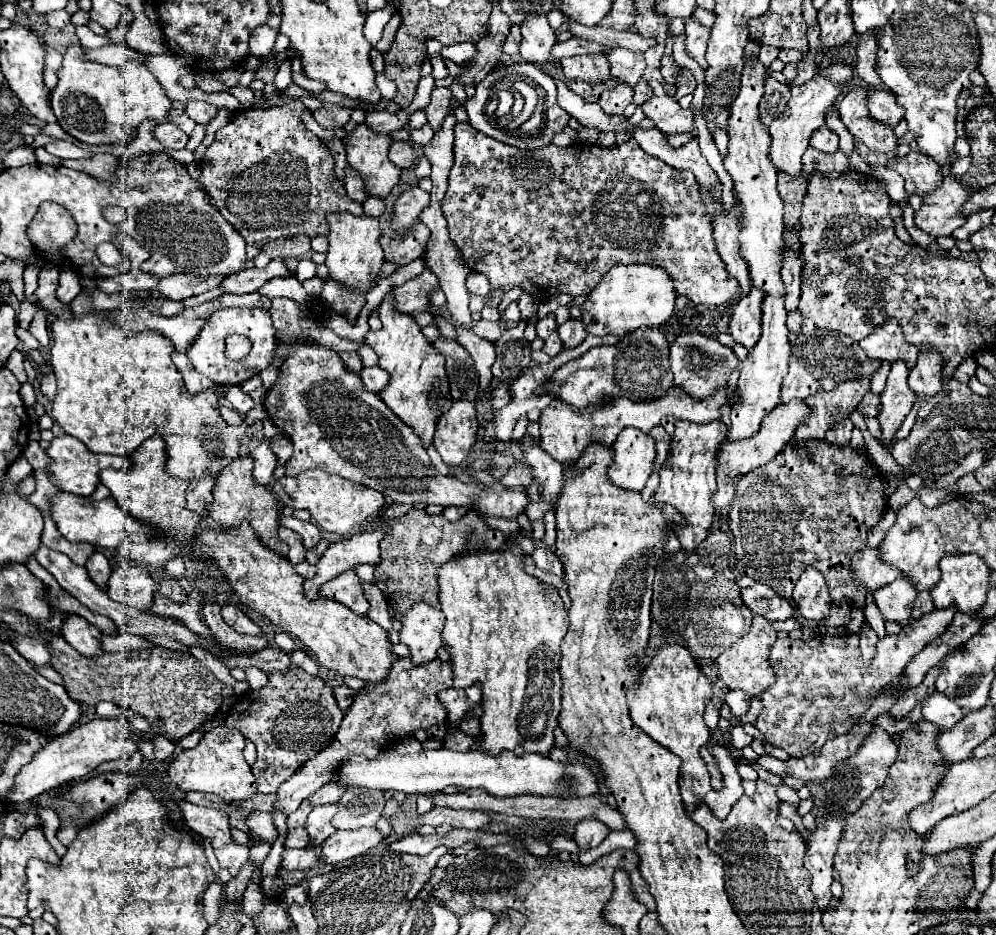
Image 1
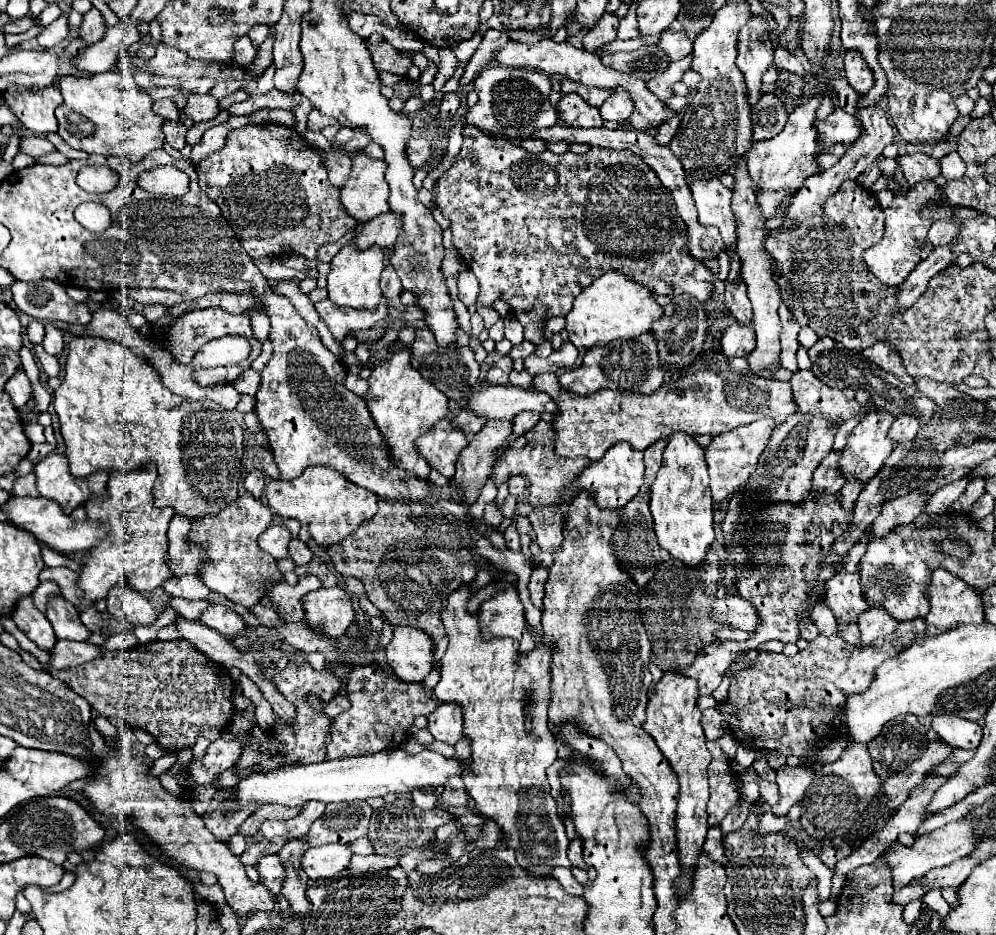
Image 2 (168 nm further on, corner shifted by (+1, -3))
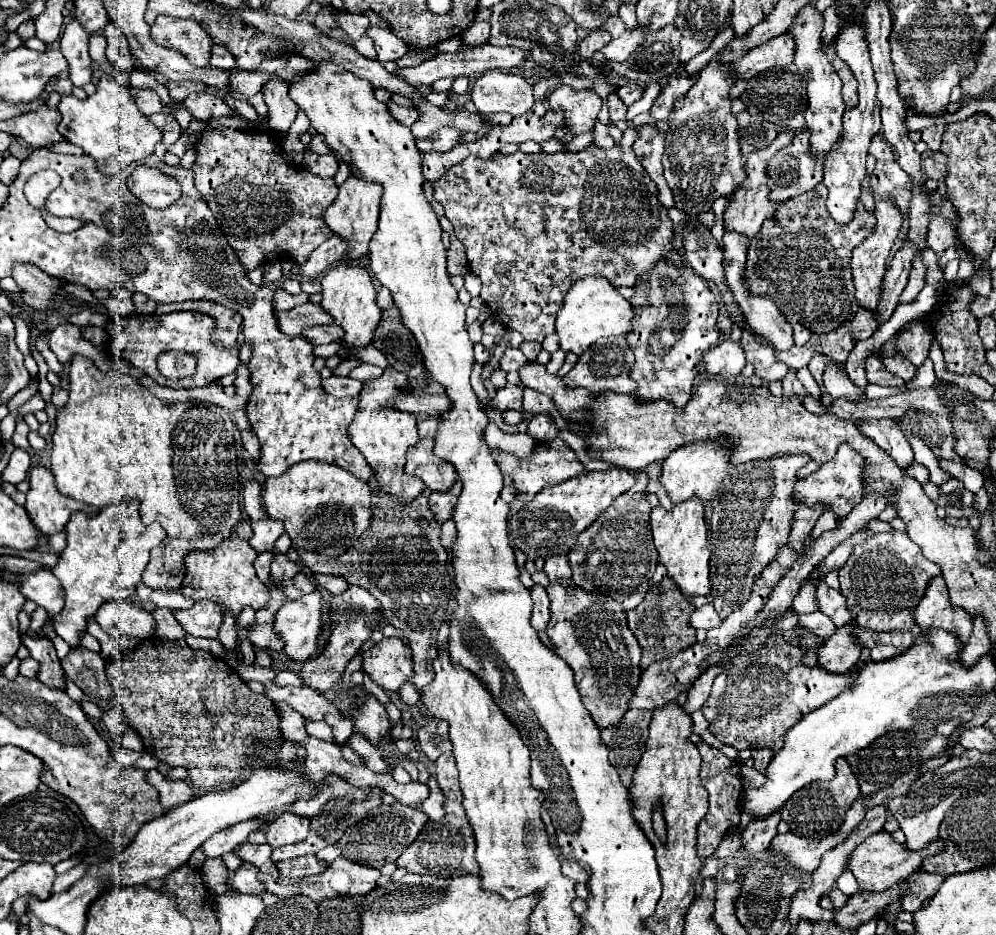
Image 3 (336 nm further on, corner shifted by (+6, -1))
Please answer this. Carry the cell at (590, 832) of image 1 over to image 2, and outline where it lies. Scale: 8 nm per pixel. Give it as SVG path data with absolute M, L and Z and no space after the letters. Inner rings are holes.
M575 837L575 839L569 843L567 853L569 853L569 861L571 861L571 865L573 865L573 867L587 869L585 861L583 861L583 843L581 843L581 839L579 839L579 837Z

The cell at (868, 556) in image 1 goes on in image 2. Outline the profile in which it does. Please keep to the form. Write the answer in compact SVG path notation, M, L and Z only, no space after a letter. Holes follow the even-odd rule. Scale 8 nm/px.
M839 571L825 583L825 605L833 611L839 625L857 623L859 615L871 607L859 583L859 571Z

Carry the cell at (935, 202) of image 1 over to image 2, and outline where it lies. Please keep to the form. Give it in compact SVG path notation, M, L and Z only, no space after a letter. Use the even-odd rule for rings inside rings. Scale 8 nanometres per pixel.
M921 181L909 189L907 197L895 195L893 203L885 209L885 235L877 245L867 249L863 255L863 261L869 267L869 271L883 283L901 285L905 277L909 275L909 271L913 271L913 267L917 267L917 263L921 261L921 249L925 247L925 235L933 223L931 219L921 217L923 209L929 203L937 207L949 207L949 199L933 181Z

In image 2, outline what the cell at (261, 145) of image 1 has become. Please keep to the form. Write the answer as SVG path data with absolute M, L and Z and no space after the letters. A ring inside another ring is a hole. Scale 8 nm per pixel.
M275 123L245 125L241 129L231 129L227 143L221 151L205 157L197 163L197 175L201 189L219 205L223 217L233 227L239 243L245 247L249 257L269 257L283 253L299 253L307 259L317 259L317 249L325 243L339 241L345 233L357 227L357 219L347 215L339 201L339 187L329 183L327 165L323 153L307 145L307 141L289 127Z

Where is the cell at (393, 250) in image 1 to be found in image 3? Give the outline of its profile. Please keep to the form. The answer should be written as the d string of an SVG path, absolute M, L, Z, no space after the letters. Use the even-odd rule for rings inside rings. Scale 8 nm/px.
M314 325L310 329L306 329L302 333L302 337L306 337L308 341L312 341L312 345L324 345L324 343L334 343L344 335L342 327L338 325Z

